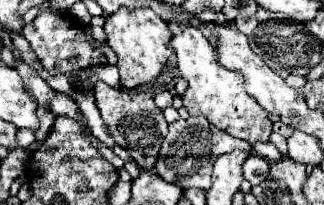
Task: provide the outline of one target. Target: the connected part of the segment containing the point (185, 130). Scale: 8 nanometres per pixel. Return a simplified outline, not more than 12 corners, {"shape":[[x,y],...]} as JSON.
{"shape":[[205,117],[177,119],[155,173],[183,189],[209,189],[221,153],[247,141]]}

